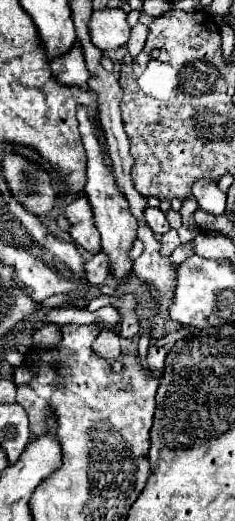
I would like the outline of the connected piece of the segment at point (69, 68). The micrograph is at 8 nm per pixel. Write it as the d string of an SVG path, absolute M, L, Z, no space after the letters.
M75 43L67 55L55 57L55 61L51 61L51 71L55 73L57 81L65 85L85 85L87 77L91 75L85 69L83 53L79 53L79 43Z

